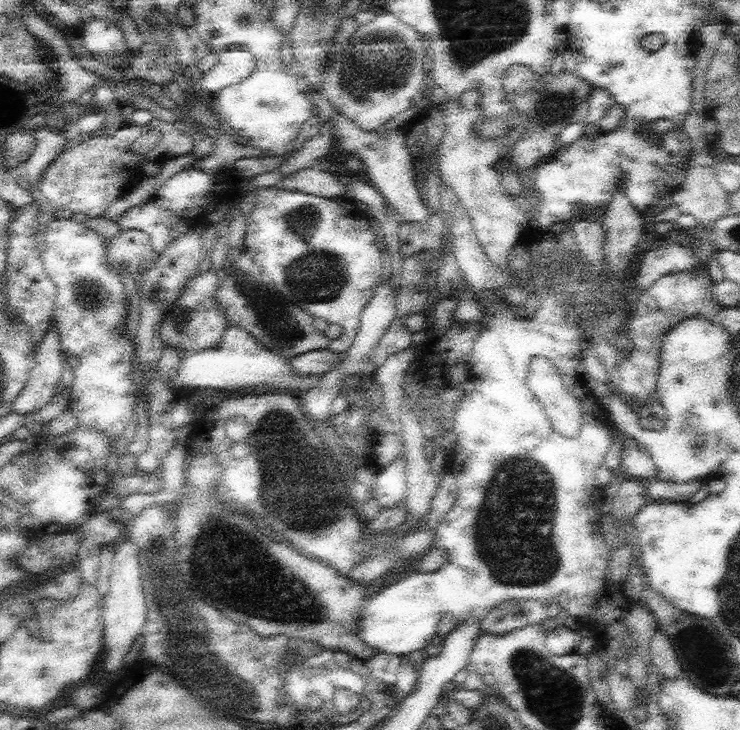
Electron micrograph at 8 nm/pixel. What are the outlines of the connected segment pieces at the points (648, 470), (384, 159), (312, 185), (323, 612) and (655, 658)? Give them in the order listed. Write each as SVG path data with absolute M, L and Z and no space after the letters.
M628 435L623 444L623 459L620 469L632 479L656 480L658 471L646 446L639 444L636 438Z
M300 78L305 87L305 93L309 96L310 102L317 108L320 118L331 120L337 136L337 145L344 152L352 151L353 154L361 160L365 168L370 184L380 190L385 201L390 206L394 206L396 211L402 216L404 222L412 226L420 226L430 218L434 211L428 208L426 198L420 196L420 190L416 186L416 176L414 176L413 159L410 150L406 145L407 132L402 129L394 129L382 134L376 132L366 132L358 125L352 124L352 121L343 114L340 114L334 105L327 99L321 91L314 90L307 80Z
M312 167L286 175L275 186L278 189L309 193L324 199L336 199L345 195L344 185L338 177L326 170L315 170Z
M195 454L186 467L185 495L176 508L172 508L172 519L176 527L174 540L178 547L175 557L188 588L192 588L194 594L200 596L206 604L212 604L237 623L248 624L260 636L282 634L289 636L294 643L302 640L315 642L324 649L344 651L364 660L372 658L378 652L359 637L358 630L364 603L371 598L372 592L368 594L364 584L347 578L336 567L330 568L321 560L306 558L298 554L290 544L280 544L262 534L256 528L252 516L232 512L228 505L224 506L224 500L216 494L219 482L222 481L222 469L218 455Z
M659 628L650 643L652 663L658 667L660 683L676 679L682 674L682 666L670 638L665 630Z

